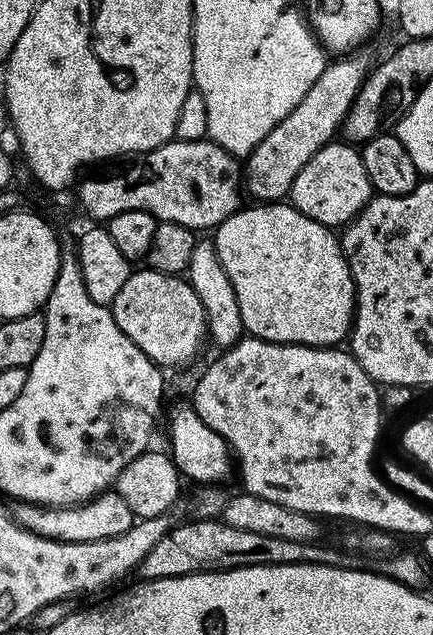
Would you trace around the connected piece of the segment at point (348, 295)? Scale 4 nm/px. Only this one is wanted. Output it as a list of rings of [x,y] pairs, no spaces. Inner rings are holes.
[[[251,204],[248,208],[241,208],[233,216],[226,218],[213,231],[213,241],[217,248],[217,256],[229,272],[229,280],[233,283],[233,292],[237,292],[237,308],[241,308],[241,320],[244,331],[250,337],[264,338],[270,342],[292,342],[298,346],[330,346],[338,347],[339,342],[351,333],[351,323],[355,321],[355,285],[353,276],[349,272],[349,264],[343,255],[343,248],[336,231],[330,226],[323,226],[317,220],[305,216],[290,204]]]

